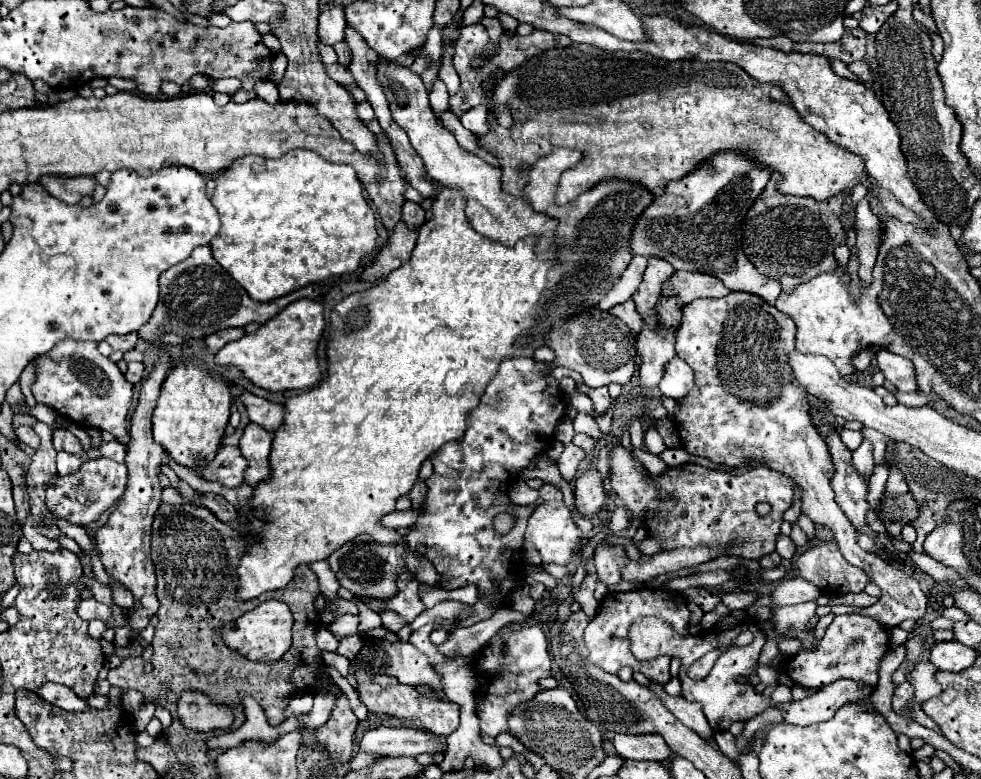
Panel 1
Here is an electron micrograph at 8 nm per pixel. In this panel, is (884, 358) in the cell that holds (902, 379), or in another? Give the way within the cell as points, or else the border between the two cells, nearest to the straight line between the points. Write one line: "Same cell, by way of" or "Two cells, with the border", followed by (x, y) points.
Same cell, by way of (898, 365)

